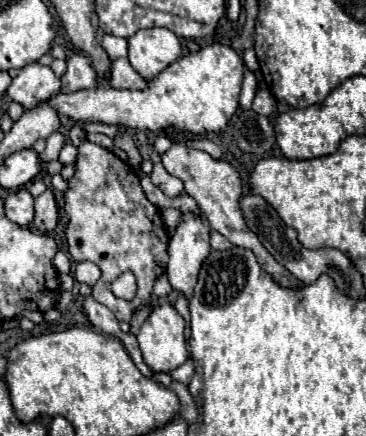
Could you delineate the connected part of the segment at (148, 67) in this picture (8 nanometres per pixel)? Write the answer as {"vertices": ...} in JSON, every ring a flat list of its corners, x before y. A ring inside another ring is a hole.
{"vertices":[[168,28,138,30,134,36,128,38,130,64,148,82,154,80,166,66,176,62,180,54,180,38]]}

